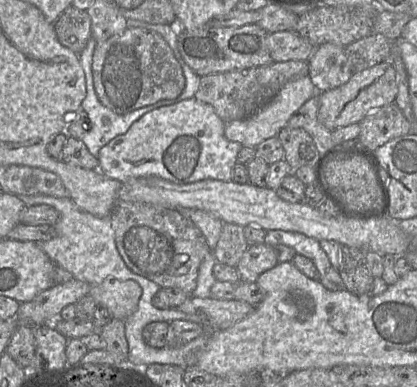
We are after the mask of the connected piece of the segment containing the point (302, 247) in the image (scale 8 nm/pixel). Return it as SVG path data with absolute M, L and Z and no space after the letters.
M269 230L266 232L265 243L273 247L283 244L293 248L297 254L309 258L314 263L321 278L344 285L338 270L332 266L318 240L298 232Z

